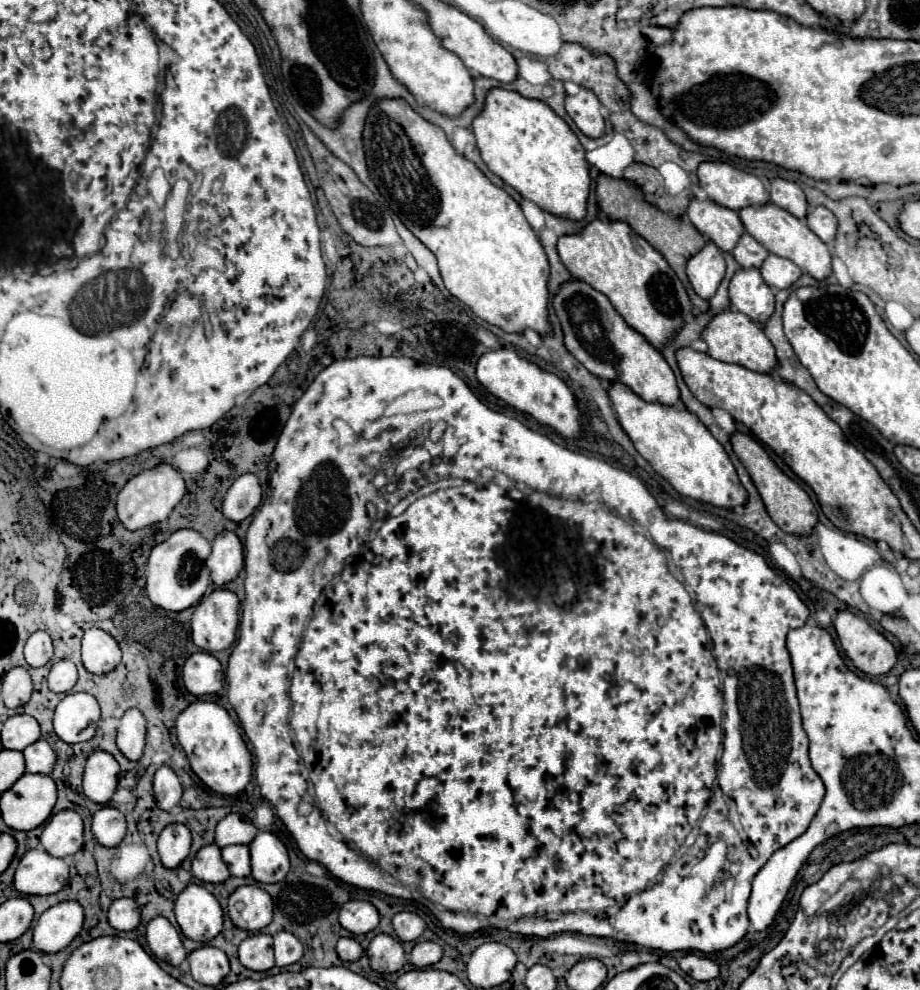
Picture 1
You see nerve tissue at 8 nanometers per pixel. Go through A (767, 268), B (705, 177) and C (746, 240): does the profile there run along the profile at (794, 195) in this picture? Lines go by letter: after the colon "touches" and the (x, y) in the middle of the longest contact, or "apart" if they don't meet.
A: apart
B: touches (768, 191)
C: apart

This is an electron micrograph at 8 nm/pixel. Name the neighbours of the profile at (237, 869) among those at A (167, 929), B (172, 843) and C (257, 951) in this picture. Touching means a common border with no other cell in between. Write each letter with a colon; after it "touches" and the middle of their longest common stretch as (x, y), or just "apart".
A: apart
B: apart
C: apart

